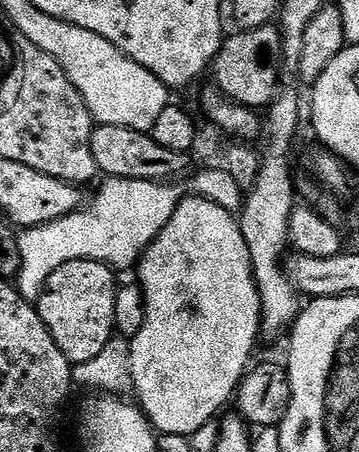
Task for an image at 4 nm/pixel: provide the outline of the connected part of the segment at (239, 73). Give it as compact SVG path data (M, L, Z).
M273 24L259 29L238 31L235 34L235 37L227 36L223 40L217 55L214 56L213 84L237 105L249 105L251 109L258 111L269 106L280 88L282 34Z

